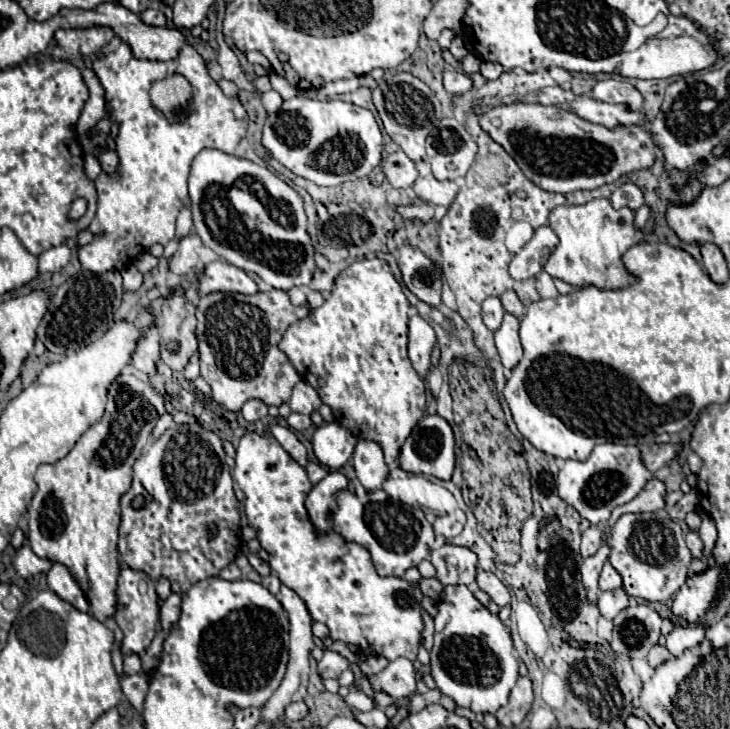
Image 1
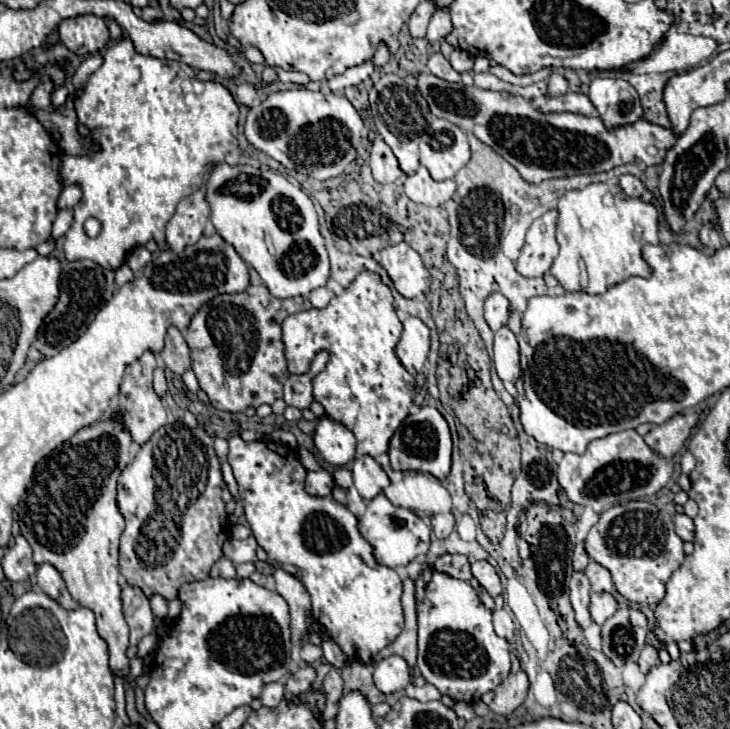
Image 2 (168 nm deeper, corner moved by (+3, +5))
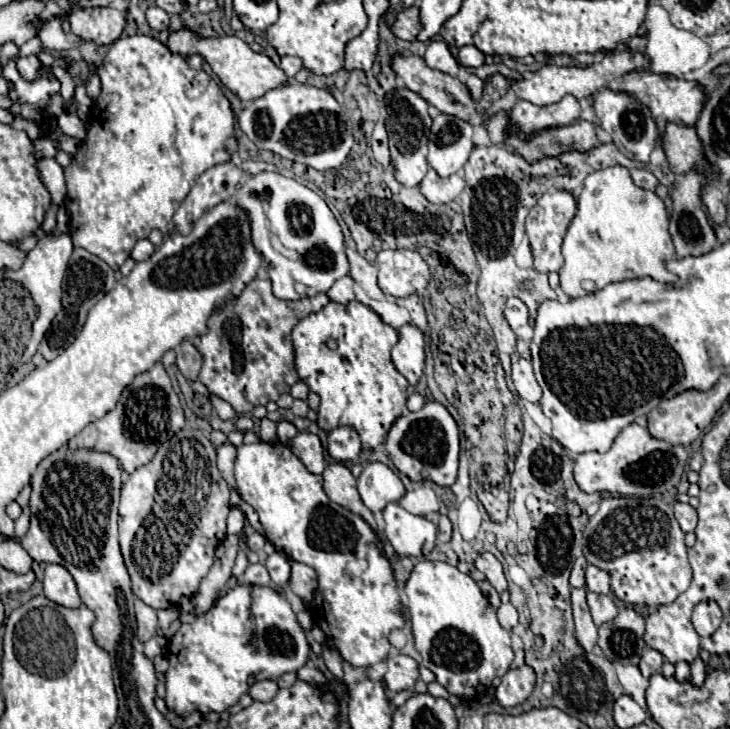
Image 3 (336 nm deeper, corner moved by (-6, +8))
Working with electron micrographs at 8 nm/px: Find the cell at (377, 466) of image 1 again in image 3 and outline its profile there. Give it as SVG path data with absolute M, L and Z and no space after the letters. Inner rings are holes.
M381 462L363 464L363 472L357 480L357 488L363 504L371 512L383 510L389 502L397 502L405 492L401 478L387 464Z

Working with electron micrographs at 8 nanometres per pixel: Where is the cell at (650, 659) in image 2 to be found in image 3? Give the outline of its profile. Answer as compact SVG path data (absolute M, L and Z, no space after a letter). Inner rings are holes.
M647 648L641 656L641 662L639 662L639 670L643 672L643 676L653 676L655 672L661 670L661 664L663 664L663 654L661 652L655 652L653 648Z

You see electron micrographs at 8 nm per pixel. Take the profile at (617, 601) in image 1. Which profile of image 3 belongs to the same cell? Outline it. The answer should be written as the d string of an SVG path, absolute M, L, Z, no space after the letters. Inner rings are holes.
M589 592L587 594L587 604L591 608L591 616L593 616L593 622L597 626L601 626L603 622L611 622L617 616L617 606L611 600L611 596L607 596L607 594L599 596L595 592Z

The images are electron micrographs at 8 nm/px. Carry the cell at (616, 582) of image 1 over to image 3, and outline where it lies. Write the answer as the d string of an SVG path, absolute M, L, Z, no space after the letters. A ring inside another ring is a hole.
M587 566L587 588L591 592L597 592L597 594L609 594L611 592L611 582L609 582L609 574L607 570L601 570L597 566Z

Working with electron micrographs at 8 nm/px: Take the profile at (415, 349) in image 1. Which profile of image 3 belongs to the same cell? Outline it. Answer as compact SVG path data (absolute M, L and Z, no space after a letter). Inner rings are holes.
M415 324L399 328L399 342L391 350L391 360L409 384L419 382L425 368L425 334Z

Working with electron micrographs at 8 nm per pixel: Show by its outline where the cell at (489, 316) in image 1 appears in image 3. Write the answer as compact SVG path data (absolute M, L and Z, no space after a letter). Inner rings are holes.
M509 298L509 300L505 302L503 314L505 314L505 320L509 322L509 326L511 326L513 330L517 330L519 326L527 324L527 320L529 320L527 306L525 306L519 298Z

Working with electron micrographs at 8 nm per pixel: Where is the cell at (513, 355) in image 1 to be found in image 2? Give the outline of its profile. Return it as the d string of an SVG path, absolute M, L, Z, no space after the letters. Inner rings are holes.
M508 327L494 335L494 367L502 383L516 383L522 375L518 361L518 341Z

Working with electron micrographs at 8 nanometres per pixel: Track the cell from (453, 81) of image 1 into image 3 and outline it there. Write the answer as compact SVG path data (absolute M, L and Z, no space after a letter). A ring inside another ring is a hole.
M431 42L423 58L425 58L429 68L441 70L441 72L451 74L451 76L459 74L459 64L453 58L453 54L449 52L449 46L445 42Z

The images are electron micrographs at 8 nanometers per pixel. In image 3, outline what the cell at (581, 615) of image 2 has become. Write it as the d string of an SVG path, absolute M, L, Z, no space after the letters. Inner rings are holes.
M587 586L573 588L571 604L573 604L577 640L589 652L597 644L599 636L597 636L597 626L591 620L591 612L589 612L589 604L587 604Z

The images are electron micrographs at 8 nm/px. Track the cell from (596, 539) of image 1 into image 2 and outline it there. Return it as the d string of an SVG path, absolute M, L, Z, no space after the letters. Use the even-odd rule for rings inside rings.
M578 543L576 545L576 549L574 549L574 557L572 557L572 567L574 567L574 571L584 571L586 569L586 565L588 565L588 555L586 555L586 551L584 551L584 543Z

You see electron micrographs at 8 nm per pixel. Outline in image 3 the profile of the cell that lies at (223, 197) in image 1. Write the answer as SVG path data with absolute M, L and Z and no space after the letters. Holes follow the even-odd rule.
M259 172L249 176L237 190L235 204L247 212L253 246L267 264L277 298L299 300L315 296L347 276L349 262L343 232L325 200L311 188L277 172Z

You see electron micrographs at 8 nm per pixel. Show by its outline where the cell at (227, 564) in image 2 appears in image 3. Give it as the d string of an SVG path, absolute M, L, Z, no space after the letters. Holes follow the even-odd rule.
M229 534L223 540L223 546L225 546L225 554L215 560L215 564L209 570L209 574L201 580L199 592L195 596L195 606L193 606L193 614L195 616L201 616L201 614L205 614L211 608L215 594L231 578L231 570L235 566L235 554L237 554L237 536Z

